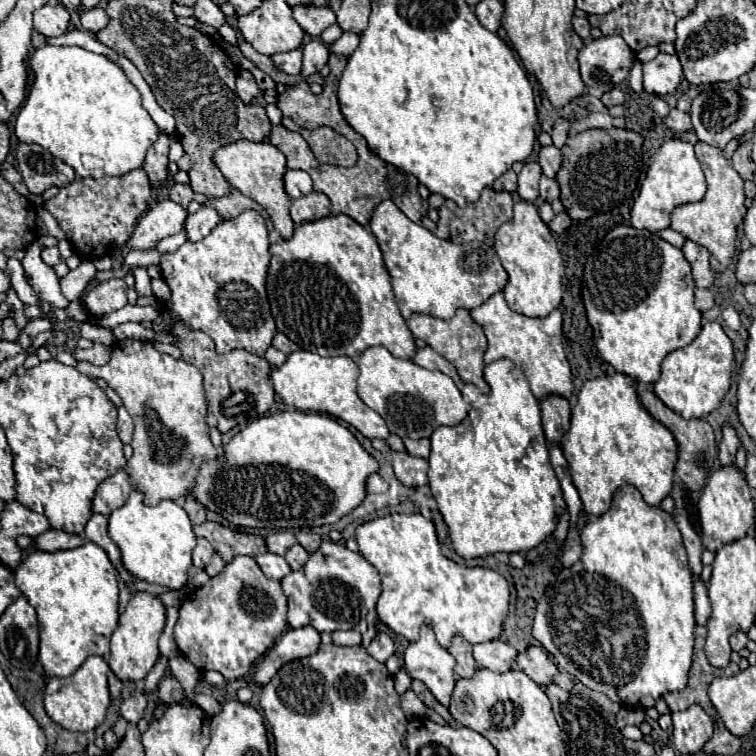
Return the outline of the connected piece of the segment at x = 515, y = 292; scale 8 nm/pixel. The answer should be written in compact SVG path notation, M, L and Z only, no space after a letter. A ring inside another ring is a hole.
M517 201L515 217L499 227L495 233L495 251L501 265L509 273L509 281L503 289L507 305L527 317L547 317L561 305L563 299L563 259L557 249L557 241L549 227L541 221L533 203Z

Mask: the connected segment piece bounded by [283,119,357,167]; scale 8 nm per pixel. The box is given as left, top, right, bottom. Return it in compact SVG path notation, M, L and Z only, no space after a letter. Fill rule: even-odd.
M283 119L283 127L287 131L297 131L307 141L315 157L323 163L351 167L357 163L357 151L349 139L341 133L333 131L331 127L317 127L317 129L301 129L291 119Z

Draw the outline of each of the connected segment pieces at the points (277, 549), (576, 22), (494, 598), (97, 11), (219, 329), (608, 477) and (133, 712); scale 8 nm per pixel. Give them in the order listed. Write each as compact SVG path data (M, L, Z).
M273 531L267 535L265 543L267 543L267 551L271 551L275 555L285 555L287 549L297 543L297 539L291 531Z
M573 17L573 29L575 29L575 33L577 33L583 41L589 41L589 39L591 39L591 35L589 35L591 27L589 27L587 17Z
M421 513L413 515L387 515L373 521L367 521L357 527L359 553L379 571L381 575L381 595L377 601L379 619L397 635L403 635L407 641L419 639L421 625L429 625L441 647L449 647L455 635L461 635L471 645L493 641L501 635L501 625L509 607L509 587L501 573L487 567L459 567L455 561L445 559L439 549L437 533L433 521L425 519Z
M101 7L89 9L89 11L85 11L85 13L81 15L81 25L83 25L83 29L87 29L87 31L91 31L91 33L101 31L107 23L109 23L107 13L105 13Z
M243 211L235 219L221 221L203 241L199 243L185 241L175 253L161 255L159 265L163 271L163 279L171 287L171 307L169 307L169 313L163 313L153 321L153 329L169 333L171 319L179 317L189 327L207 333L213 339L217 353L243 349L243 351L263 357L277 333L275 319L271 315L269 301L267 301L267 291L265 291L265 277L267 277L269 261L271 261L269 233L267 233L265 219L257 211Z
M613 373L585 381L571 415L571 429L563 435L563 455L569 461L573 483L589 515L603 515L613 493L621 485L635 485L645 503L661 505L671 493L677 463L677 441L673 433L651 417L637 395L635 377Z
M135 691L121 703L121 717L129 723L137 723L143 717L145 707L147 707L145 695L141 691Z

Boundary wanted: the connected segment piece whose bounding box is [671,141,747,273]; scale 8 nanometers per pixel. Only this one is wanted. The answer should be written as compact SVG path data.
M697 141L695 153L697 153L703 173L707 177L707 195L699 203L675 207L671 213L671 229L679 231L683 237L707 247L713 253L713 261L711 261L713 271L721 273L727 269L729 259L735 255L737 227L747 213L745 195L743 195L743 179L737 175L732 160L727 159L721 149L711 147L703 141Z

